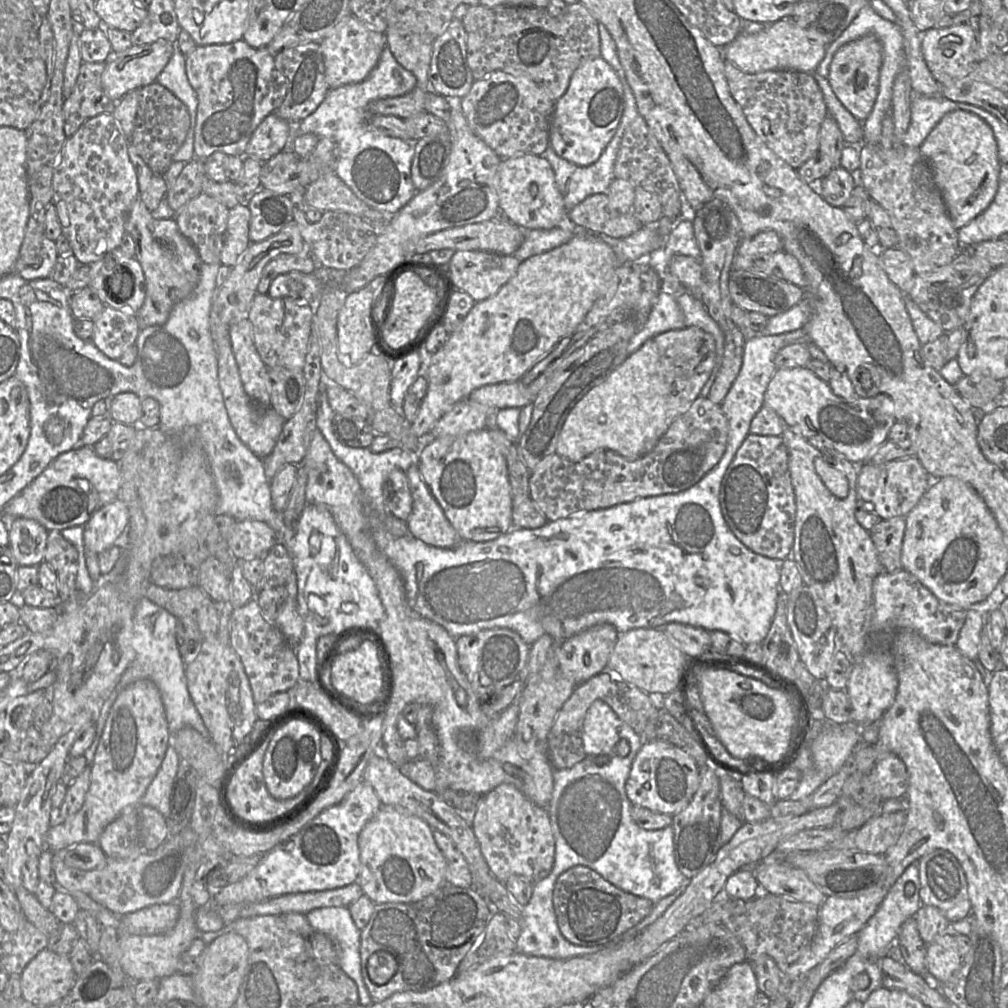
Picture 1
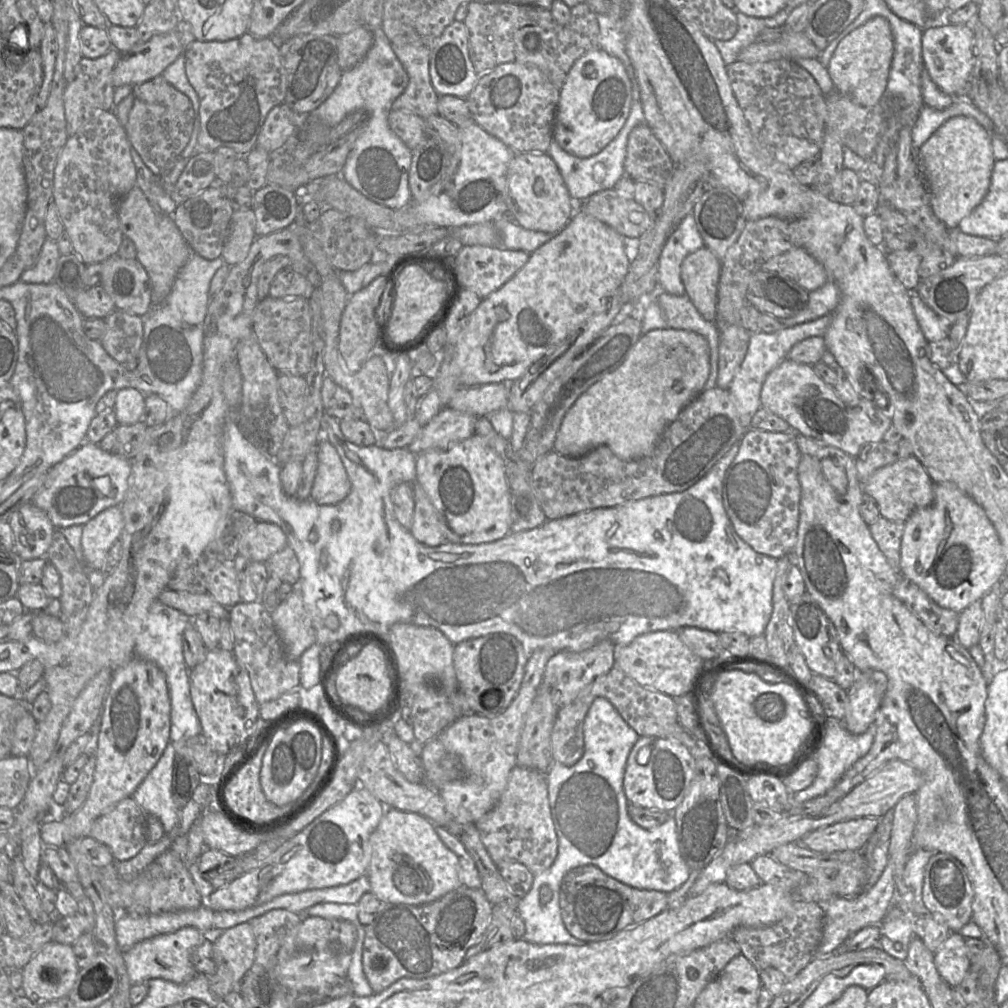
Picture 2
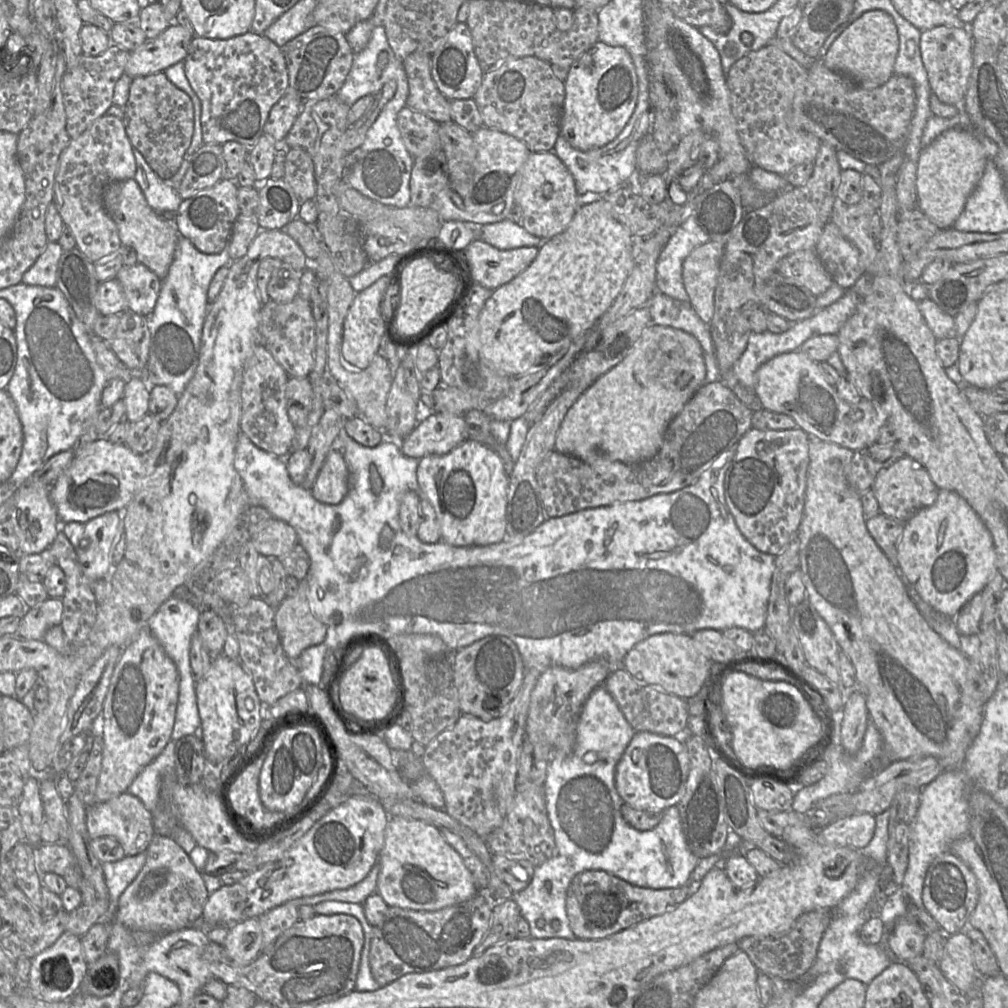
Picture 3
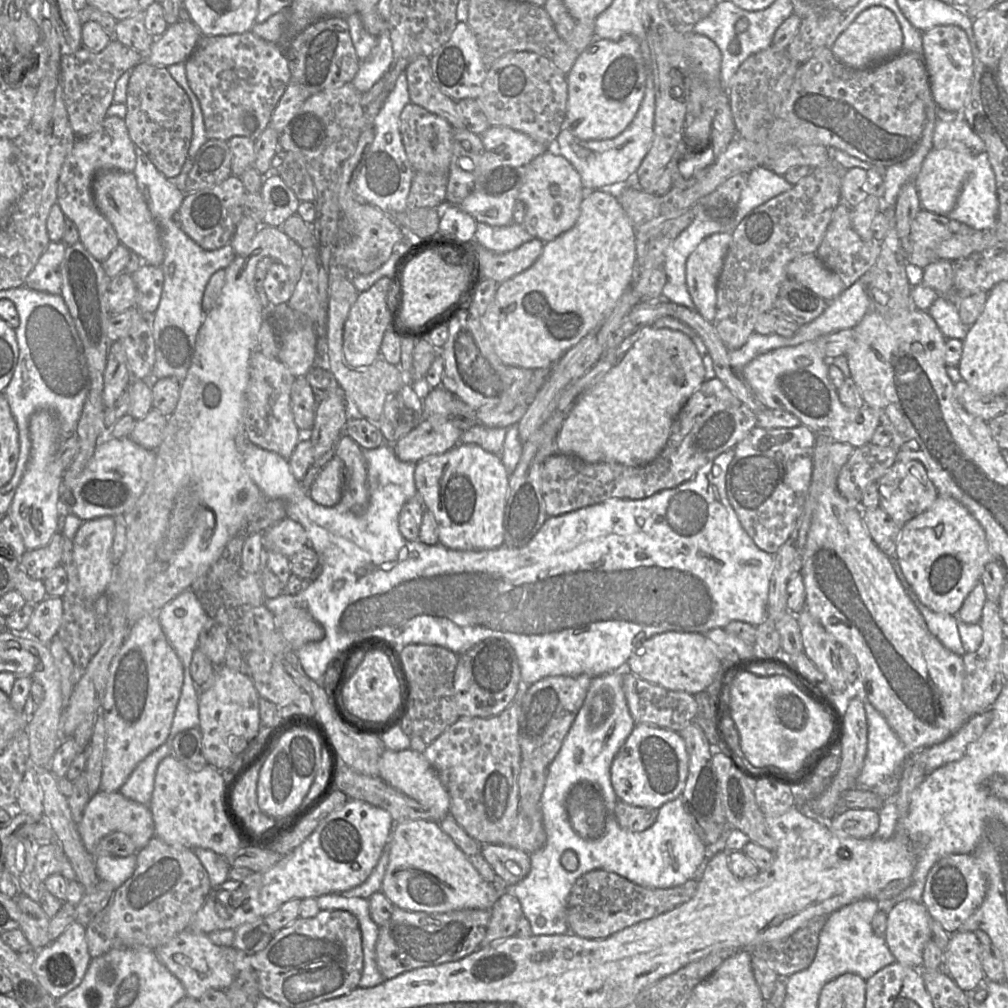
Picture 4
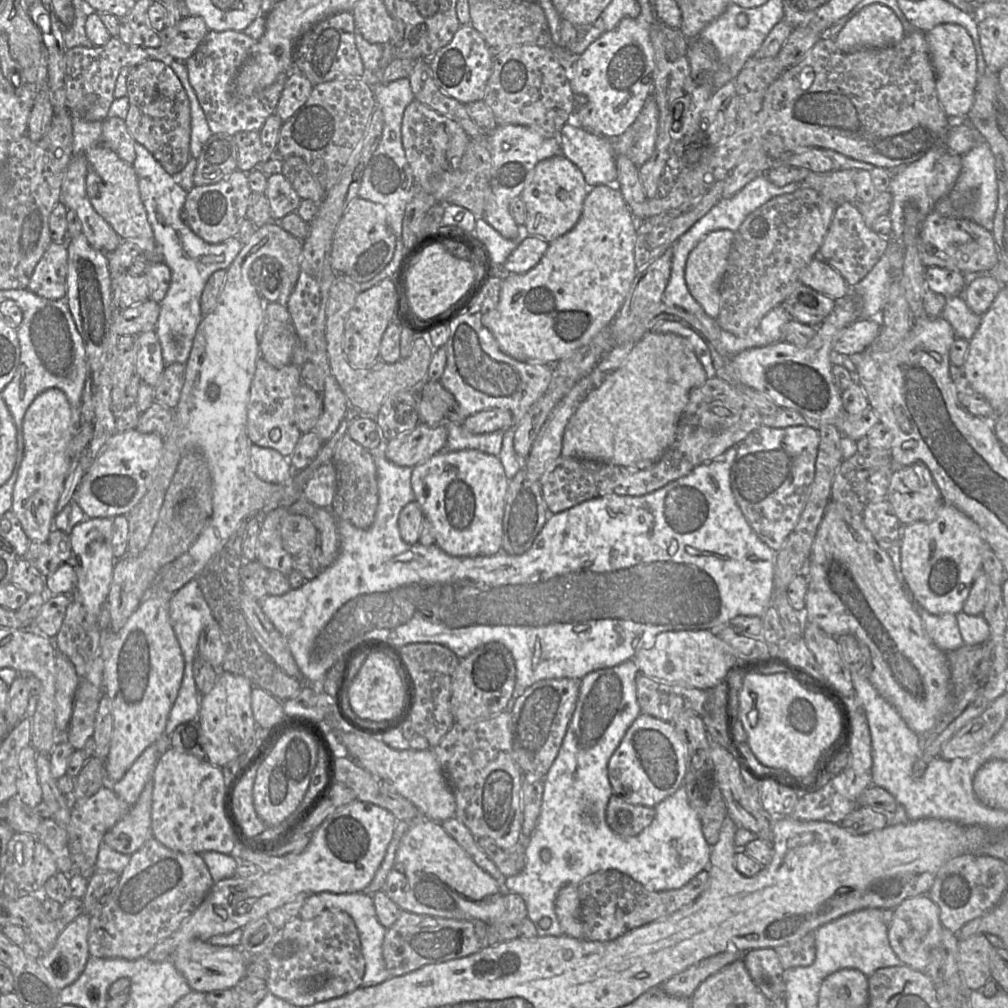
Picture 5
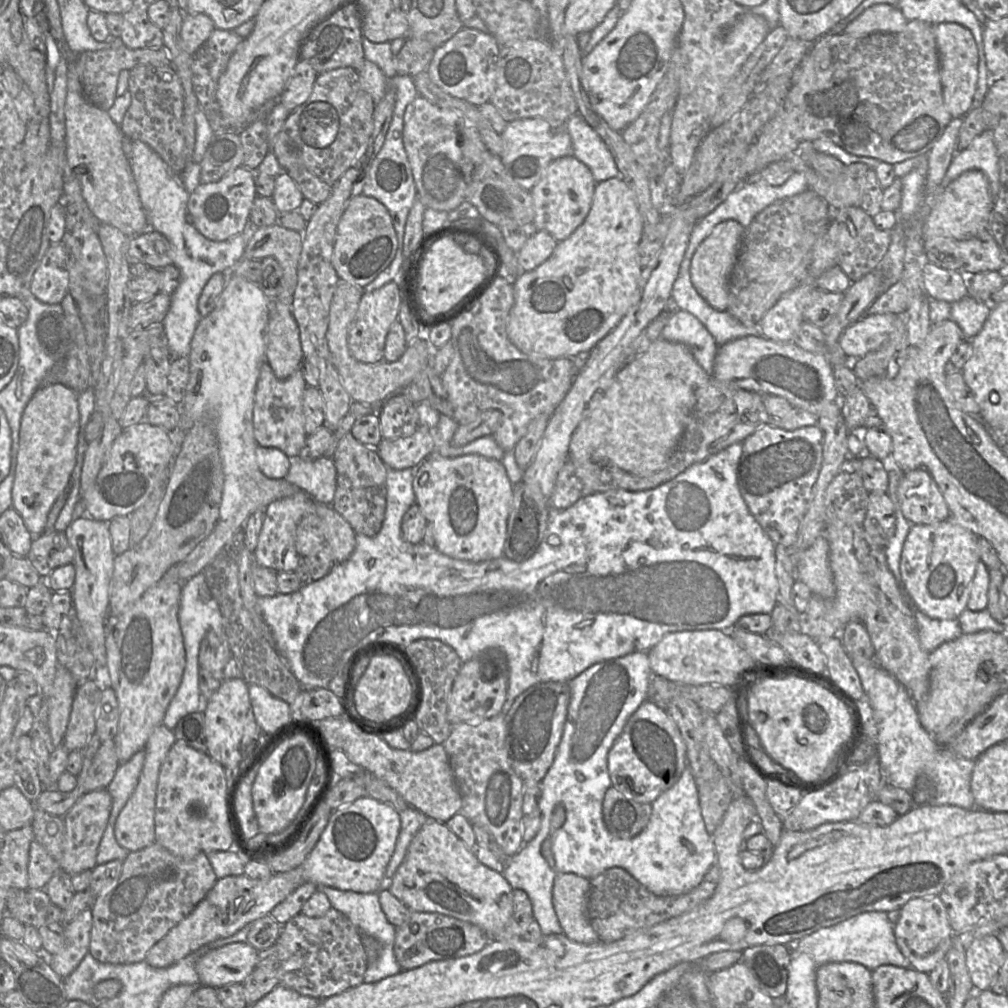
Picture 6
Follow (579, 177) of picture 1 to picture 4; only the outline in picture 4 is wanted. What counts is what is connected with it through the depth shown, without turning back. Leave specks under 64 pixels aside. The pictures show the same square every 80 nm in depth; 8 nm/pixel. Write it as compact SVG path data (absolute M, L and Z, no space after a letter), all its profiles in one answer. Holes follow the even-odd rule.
M648 69L645 92L634 118L618 136L607 140L584 141L562 128L555 139L554 149L579 173L584 188L601 189L614 183L623 183L635 174L647 155L652 140L655 112L655 92L651 69Z

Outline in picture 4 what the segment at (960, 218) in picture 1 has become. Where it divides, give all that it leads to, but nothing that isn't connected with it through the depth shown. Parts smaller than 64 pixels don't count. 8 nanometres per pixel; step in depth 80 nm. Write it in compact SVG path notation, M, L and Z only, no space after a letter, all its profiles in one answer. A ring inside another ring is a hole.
M933 148L925 157L914 182L921 208L940 216L948 216L954 209L962 186L972 169L975 155L970 151Z

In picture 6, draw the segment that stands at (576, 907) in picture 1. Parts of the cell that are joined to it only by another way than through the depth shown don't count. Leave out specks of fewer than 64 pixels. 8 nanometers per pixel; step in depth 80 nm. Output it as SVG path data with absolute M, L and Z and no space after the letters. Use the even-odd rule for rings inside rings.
M714 863L707 870L703 880L689 892L681 895L658 896L650 892L624 868L612 867L590 879L588 918L599 940L614 942L640 929L691 911L714 894L719 879L720 867Z

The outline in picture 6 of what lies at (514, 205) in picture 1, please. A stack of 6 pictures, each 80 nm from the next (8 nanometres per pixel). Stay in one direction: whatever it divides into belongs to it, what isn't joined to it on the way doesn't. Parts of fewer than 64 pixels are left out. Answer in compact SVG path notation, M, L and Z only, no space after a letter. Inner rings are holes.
M572 155L552 161L538 183L530 190L533 206L533 226L548 232L557 242L566 240L585 220L596 186L590 169Z

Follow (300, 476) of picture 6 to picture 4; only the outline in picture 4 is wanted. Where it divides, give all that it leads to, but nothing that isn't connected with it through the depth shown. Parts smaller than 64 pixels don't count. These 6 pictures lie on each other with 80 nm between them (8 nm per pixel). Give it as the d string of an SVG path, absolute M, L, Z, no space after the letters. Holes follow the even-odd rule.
M334 456L318 473L309 490L309 496L319 505L335 507L340 503L343 483L343 463Z

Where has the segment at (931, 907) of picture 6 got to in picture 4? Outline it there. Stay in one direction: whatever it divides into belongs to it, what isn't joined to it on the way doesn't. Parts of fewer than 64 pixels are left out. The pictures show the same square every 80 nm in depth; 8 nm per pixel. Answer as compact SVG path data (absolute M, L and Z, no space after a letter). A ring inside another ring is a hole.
M903 900L889 910L884 939L896 962L922 967L923 949L931 940L930 919L922 902Z

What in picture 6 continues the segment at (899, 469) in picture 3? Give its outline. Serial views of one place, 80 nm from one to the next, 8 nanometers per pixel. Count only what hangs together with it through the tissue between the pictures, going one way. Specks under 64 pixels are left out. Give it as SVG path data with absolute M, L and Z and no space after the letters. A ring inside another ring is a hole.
M923 469L906 472L897 489L904 517L912 524L934 524L950 518L948 505L930 473Z

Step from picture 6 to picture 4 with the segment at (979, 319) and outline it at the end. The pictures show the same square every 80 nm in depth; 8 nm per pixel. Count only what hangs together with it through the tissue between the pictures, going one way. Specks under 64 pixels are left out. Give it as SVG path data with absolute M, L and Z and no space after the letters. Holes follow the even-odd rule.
M938 297L927 313L934 319L945 338L963 339L968 332L968 326L964 325L959 316L958 308L944 297Z

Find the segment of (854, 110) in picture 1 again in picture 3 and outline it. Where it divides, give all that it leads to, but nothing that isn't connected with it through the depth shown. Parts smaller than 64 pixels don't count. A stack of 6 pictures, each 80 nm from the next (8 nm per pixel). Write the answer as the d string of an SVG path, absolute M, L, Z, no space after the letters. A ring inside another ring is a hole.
M870 10L838 36L823 57L823 62L827 68L849 77L860 87L875 89L894 74L898 49L899 36L892 16L883 10Z

